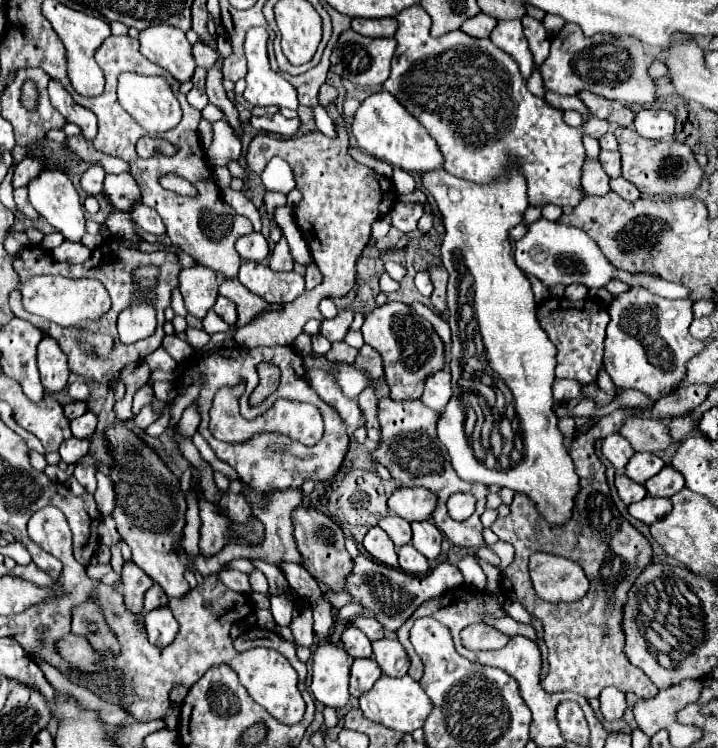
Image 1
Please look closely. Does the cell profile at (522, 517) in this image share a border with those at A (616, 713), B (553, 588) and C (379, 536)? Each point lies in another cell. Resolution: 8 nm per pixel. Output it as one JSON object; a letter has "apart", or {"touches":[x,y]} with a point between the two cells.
{"A":{"touches":[613,687]},"B":{"touches":[561,557]},"C":"apart"}

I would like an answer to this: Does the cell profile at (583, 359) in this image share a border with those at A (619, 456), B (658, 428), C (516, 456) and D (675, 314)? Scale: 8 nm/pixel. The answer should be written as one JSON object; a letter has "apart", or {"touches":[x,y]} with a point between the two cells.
{"A":"apart","B":"apart","C":{"touches":[549,339]},"D":{"touches":[604,335]}}

